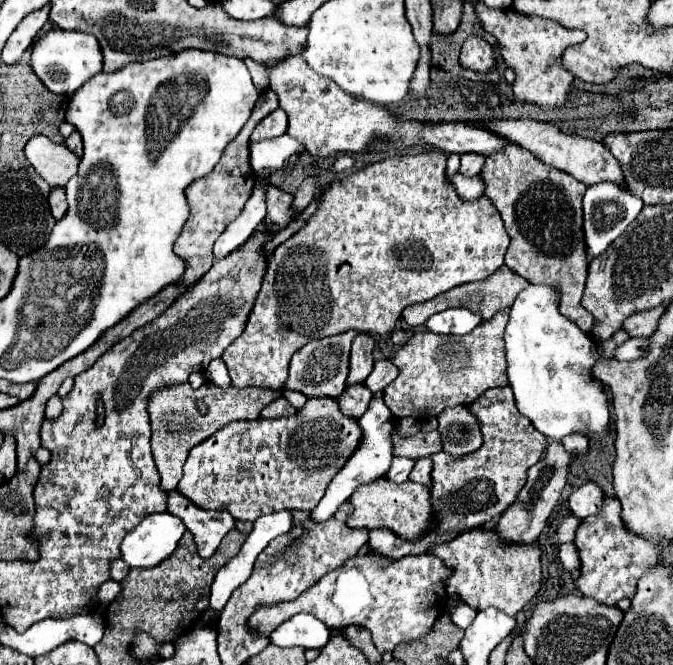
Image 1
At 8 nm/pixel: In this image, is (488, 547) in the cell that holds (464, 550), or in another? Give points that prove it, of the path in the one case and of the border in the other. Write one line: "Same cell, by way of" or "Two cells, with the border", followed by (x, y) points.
Same cell, by way of (483, 551)

